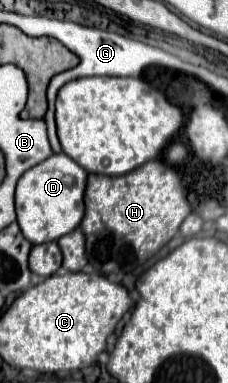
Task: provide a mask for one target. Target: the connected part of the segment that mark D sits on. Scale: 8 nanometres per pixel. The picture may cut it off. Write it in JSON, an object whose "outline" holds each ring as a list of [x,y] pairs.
{"outline":[[[66,153],[48,157],[44,163],[28,169],[16,185],[16,221],[22,235],[32,243],[56,241],[80,225],[84,215],[84,187],[86,171],[74,163]]]}

